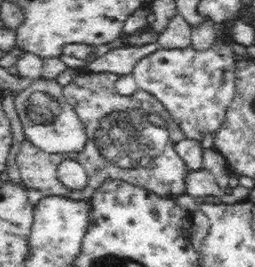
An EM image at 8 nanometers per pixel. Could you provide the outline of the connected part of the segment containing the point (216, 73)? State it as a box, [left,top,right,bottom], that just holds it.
[131,42,237,141]

